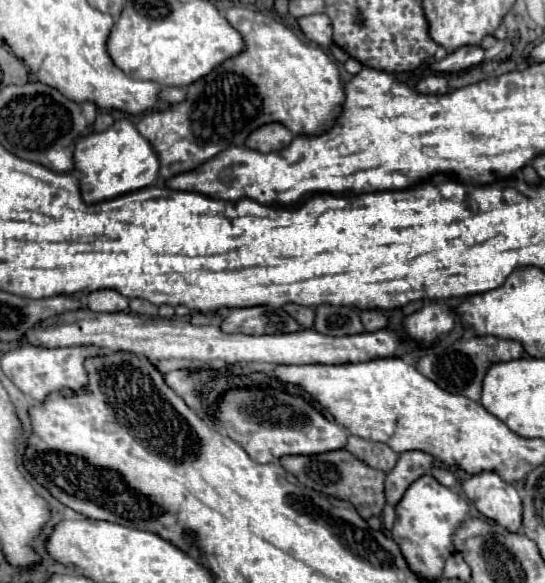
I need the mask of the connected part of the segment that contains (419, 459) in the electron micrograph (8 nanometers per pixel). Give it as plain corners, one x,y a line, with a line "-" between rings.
420,450
402,452
396,466
386,474
386,502
396,506
404,496
406,488
418,480
420,476
428,474
434,464
434,458

